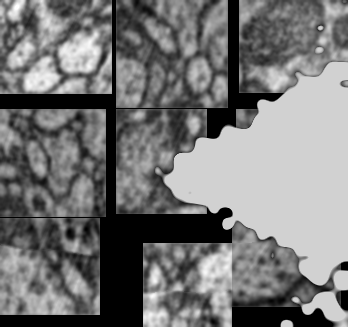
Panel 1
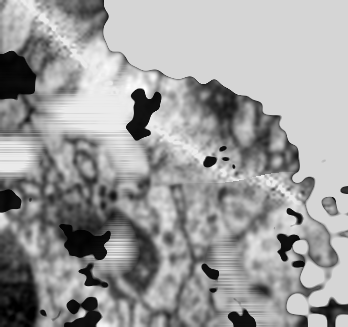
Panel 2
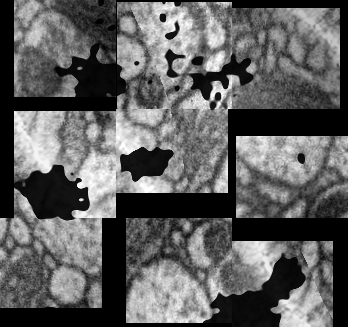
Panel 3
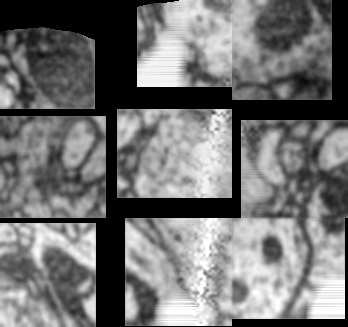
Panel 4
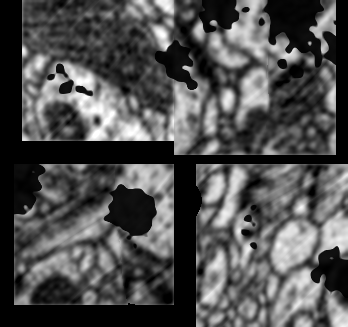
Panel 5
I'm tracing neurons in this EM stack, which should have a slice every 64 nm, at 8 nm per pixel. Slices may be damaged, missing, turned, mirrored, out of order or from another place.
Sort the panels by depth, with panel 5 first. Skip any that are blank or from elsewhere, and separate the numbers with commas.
5, 3, 1, 2, 4

